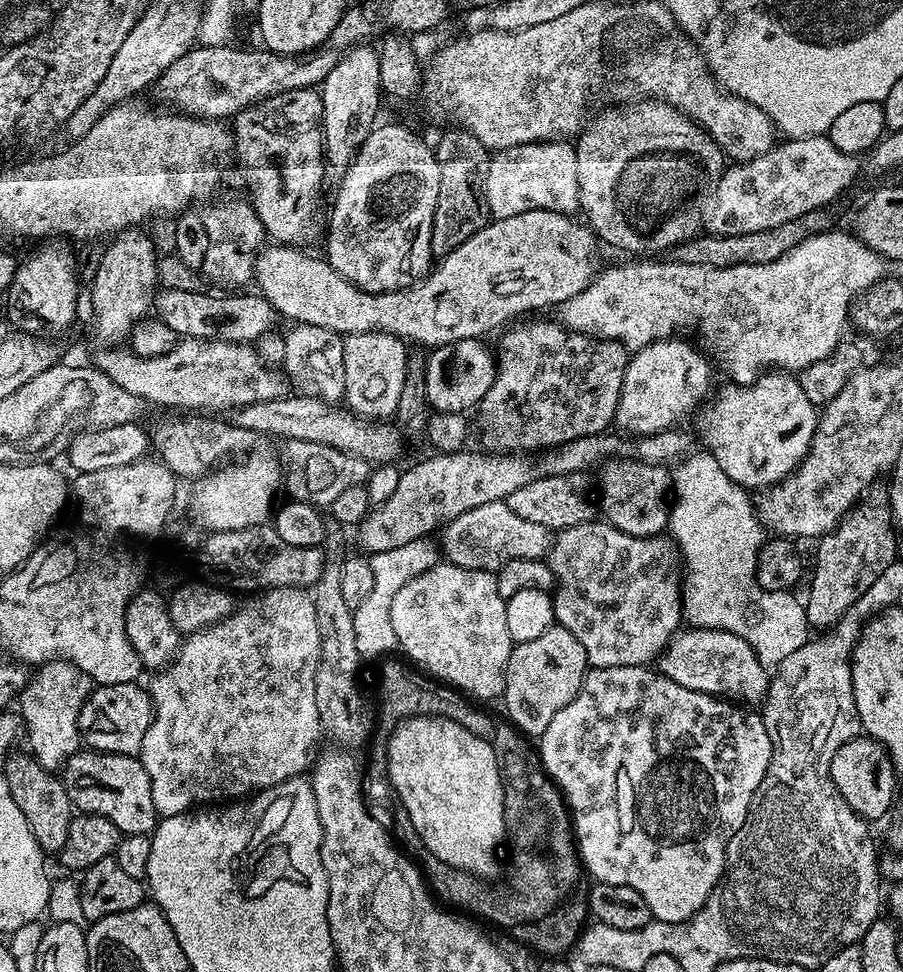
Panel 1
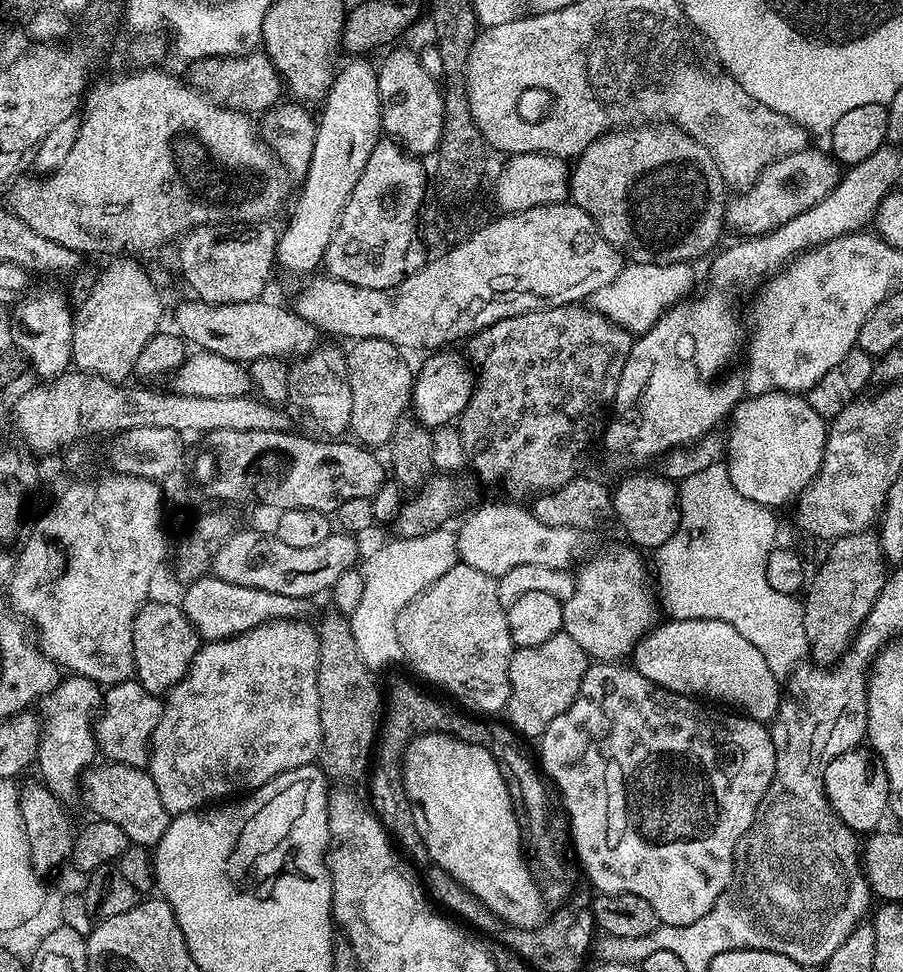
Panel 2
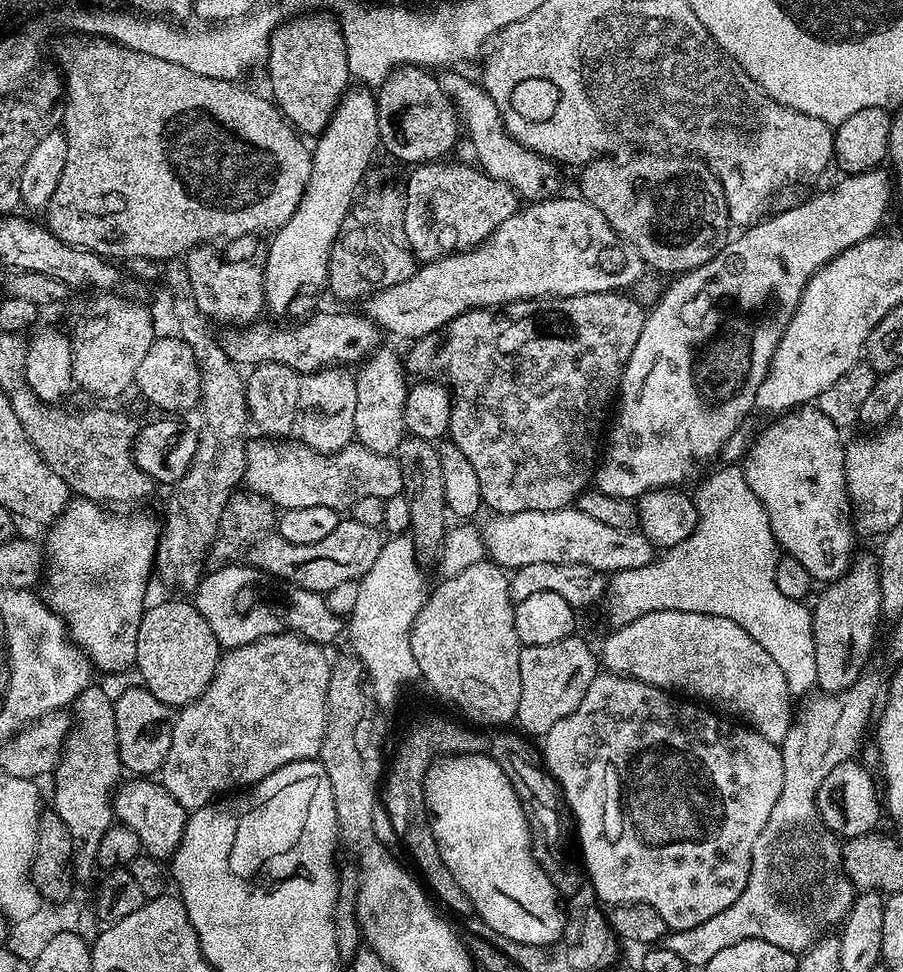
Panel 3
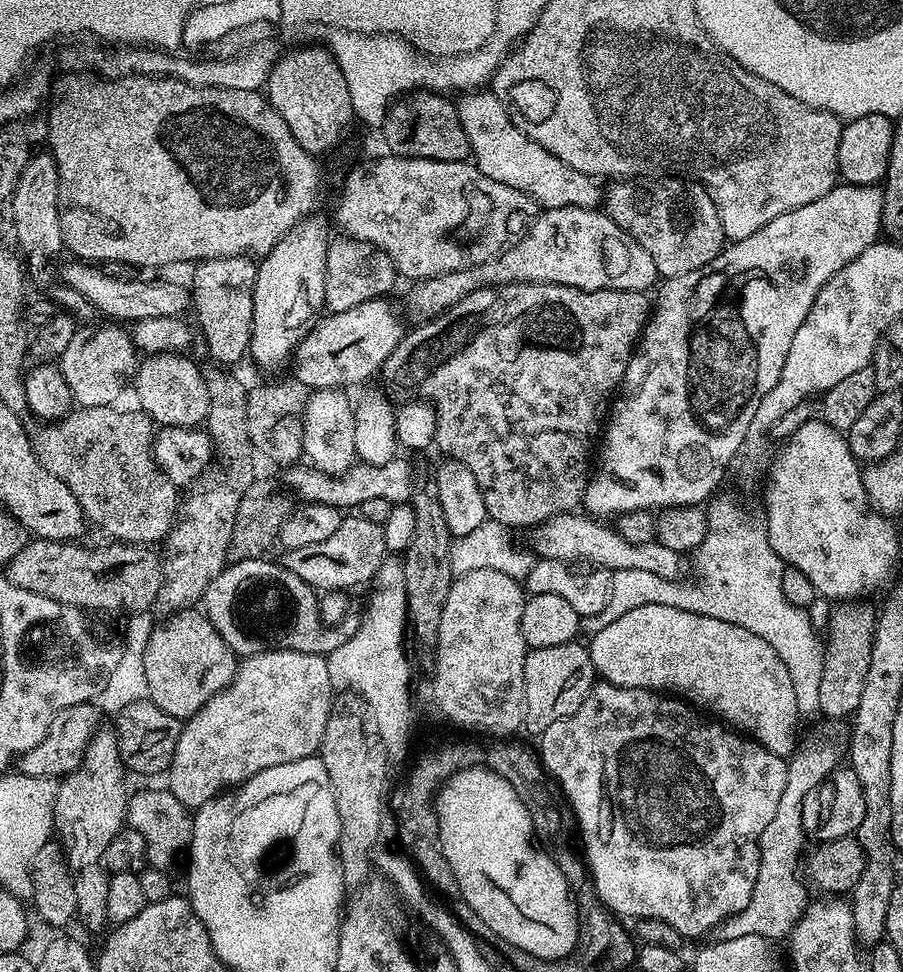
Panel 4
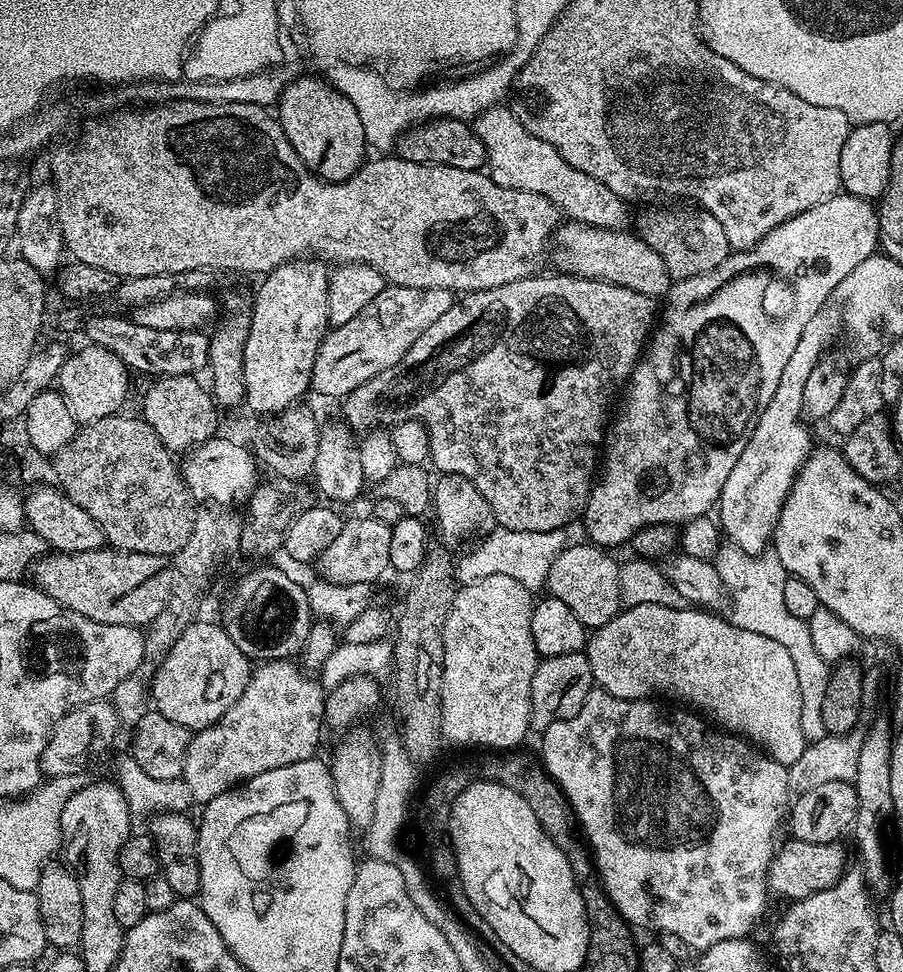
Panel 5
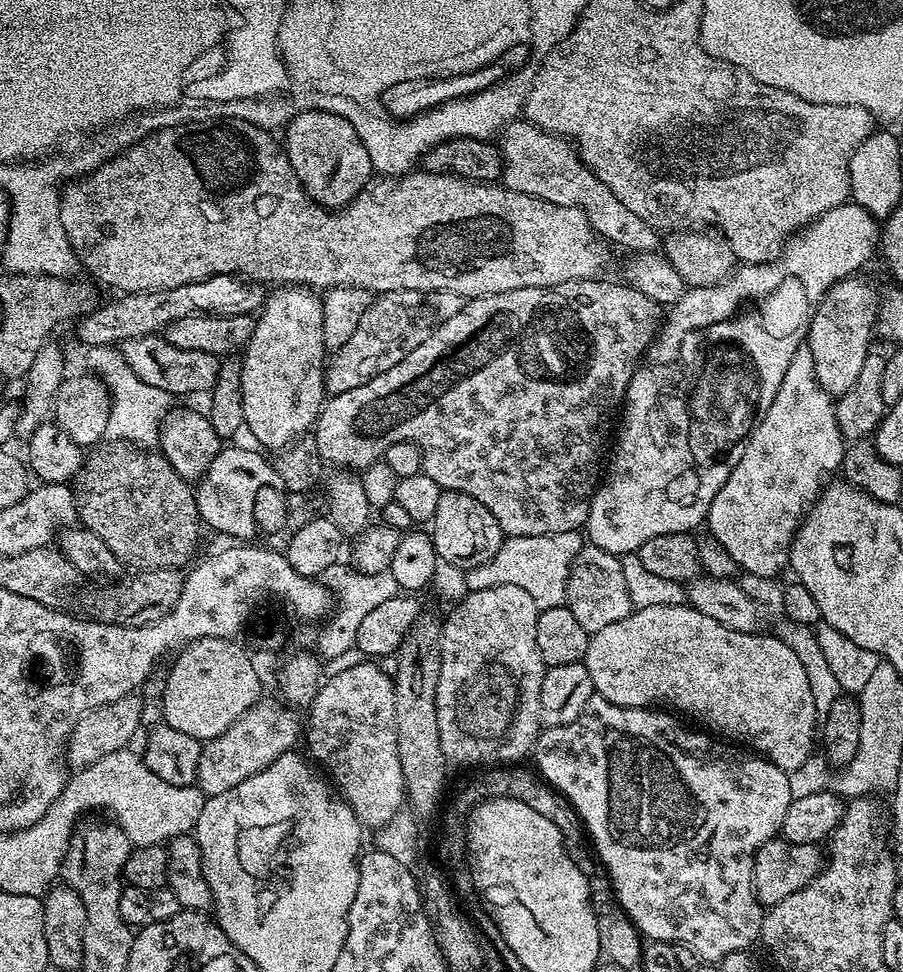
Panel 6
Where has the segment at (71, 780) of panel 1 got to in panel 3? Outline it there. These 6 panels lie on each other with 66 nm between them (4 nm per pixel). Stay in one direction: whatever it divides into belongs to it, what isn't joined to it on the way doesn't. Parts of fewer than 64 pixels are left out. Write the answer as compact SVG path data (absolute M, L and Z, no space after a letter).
M152 778L128 779L115 789L112 797L112 811L115 819L130 830L134 830L134 834L138 834L140 847L147 855L156 860L167 861L180 844L184 823L188 820L189 813L166 791L163 783Z

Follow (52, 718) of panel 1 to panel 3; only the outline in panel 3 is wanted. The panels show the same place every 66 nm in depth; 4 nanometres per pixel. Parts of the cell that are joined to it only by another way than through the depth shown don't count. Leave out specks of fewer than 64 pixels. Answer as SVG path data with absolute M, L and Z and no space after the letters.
M89 686L78 694L78 698L73 700L70 705L71 715L74 723L68 733L68 739L64 741L64 751L60 753L60 763L56 765L54 779L56 785L52 788L51 807L66 822L66 830L70 830L70 838L74 845L72 853L72 867L77 881L88 880L92 876L92 871L97 871L98 861L96 851L102 842L104 835L114 823L114 813L112 811L112 797L114 789L121 783L122 765L120 755L116 749L116 727L114 726L114 701L103 693L100 686Z

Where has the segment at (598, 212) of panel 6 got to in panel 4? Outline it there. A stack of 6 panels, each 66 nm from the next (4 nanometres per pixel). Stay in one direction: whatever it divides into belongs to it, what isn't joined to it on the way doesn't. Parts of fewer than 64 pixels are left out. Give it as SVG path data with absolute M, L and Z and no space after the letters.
M480 90L475 96L476 110L468 112L468 98L464 96L459 97L455 105L467 141L470 142L471 157L476 167L488 178L526 193L543 209L561 208L566 205L597 209L601 205L604 192L593 177L566 166L560 158L554 157L554 154L543 149L529 136L522 134L514 126L508 108L491 91Z

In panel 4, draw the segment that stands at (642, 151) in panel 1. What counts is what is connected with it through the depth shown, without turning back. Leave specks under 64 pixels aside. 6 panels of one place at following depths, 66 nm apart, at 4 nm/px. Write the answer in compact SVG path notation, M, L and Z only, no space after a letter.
M668 178L665 180L668 180L665 184L649 186L648 204L640 204L640 192L632 185L635 183L613 183L611 185L613 188L610 190L608 188L603 197L602 208L619 228L626 230L626 234L630 234L630 238L634 238L634 242L638 242L638 246L642 246L642 250L646 250L646 254L650 254L650 258L654 258L657 273L661 277L667 278L690 274L690 270L698 270L709 264L726 247L726 237L722 230L722 218L718 218L716 204L710 198L710 194L703 184L693 182L688 178Z

